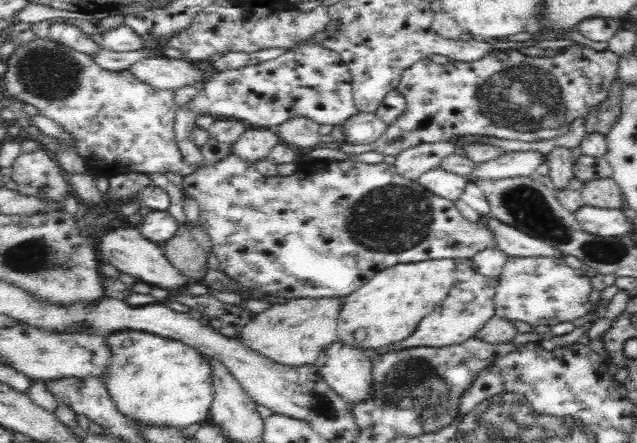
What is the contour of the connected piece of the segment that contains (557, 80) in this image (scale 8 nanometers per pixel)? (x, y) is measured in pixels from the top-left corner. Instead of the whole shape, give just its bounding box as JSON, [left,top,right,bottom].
[336,44,619,156]

